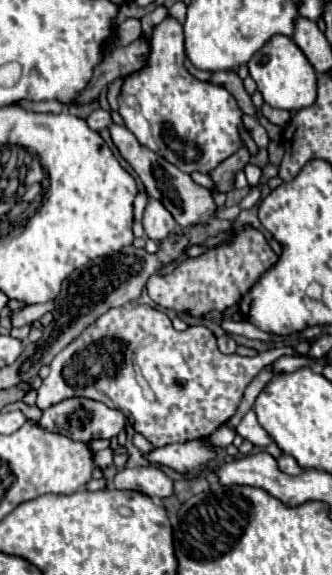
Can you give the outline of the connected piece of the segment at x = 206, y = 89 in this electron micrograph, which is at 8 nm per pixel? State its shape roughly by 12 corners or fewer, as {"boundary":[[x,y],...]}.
{"boundary":[[166,16],[124,78],[126,128],[182,172],[244,146],[242,110],[184,68]]}

